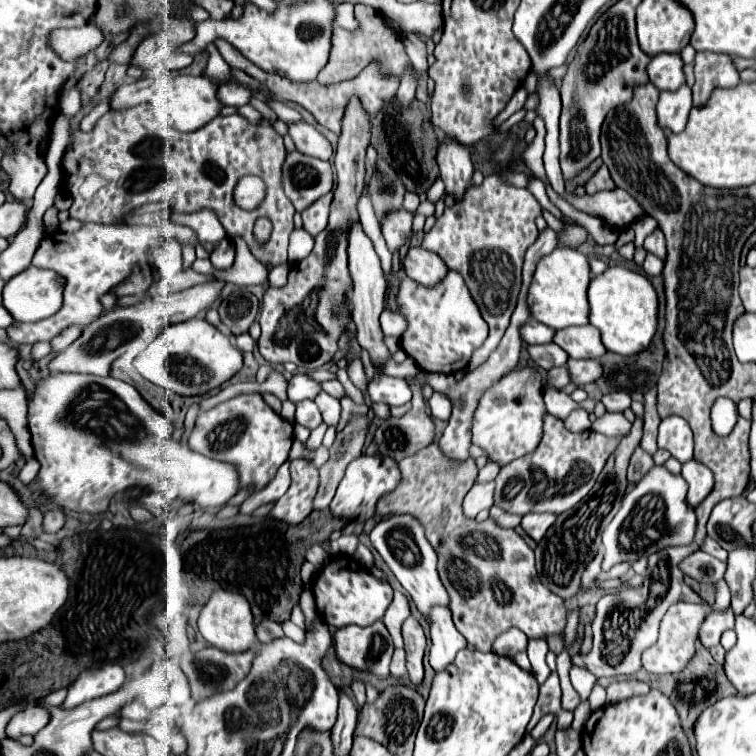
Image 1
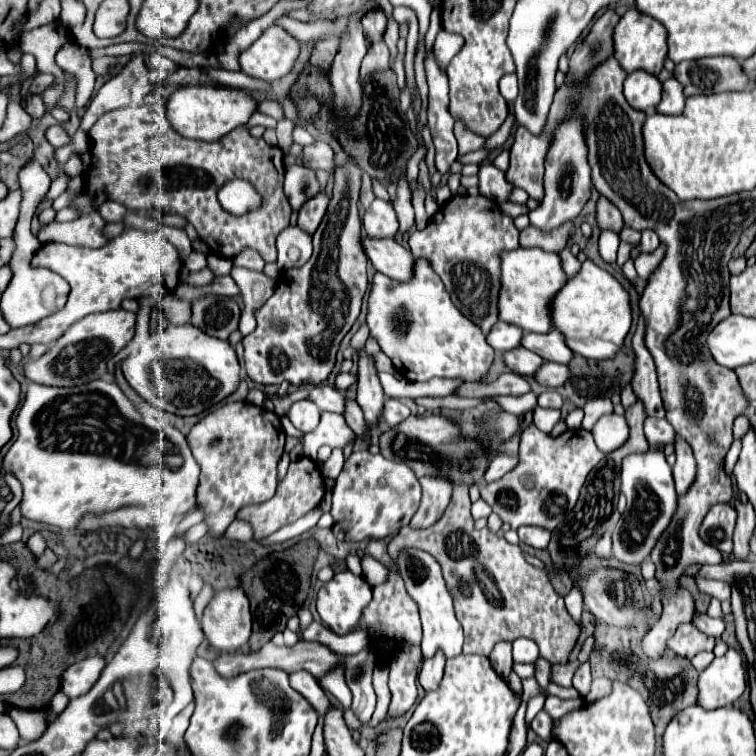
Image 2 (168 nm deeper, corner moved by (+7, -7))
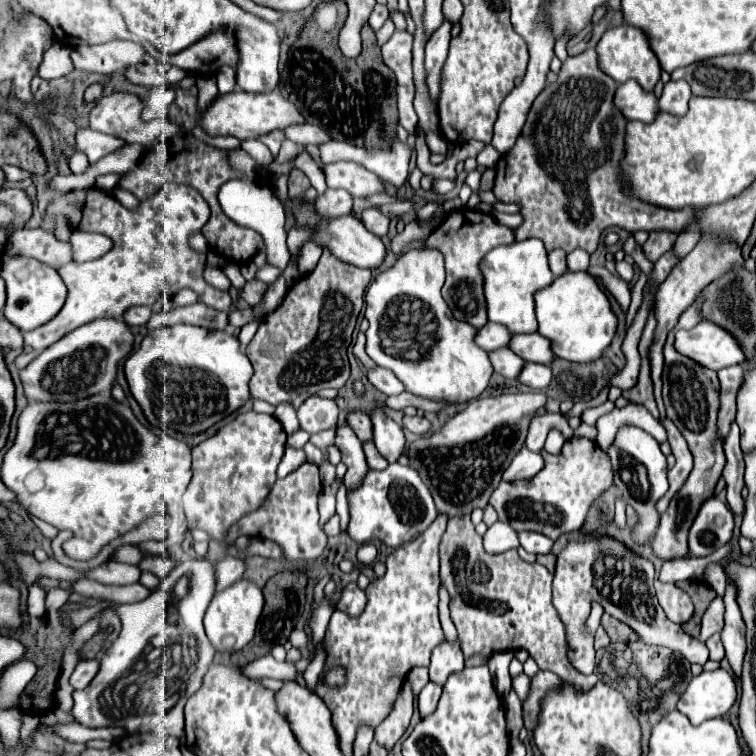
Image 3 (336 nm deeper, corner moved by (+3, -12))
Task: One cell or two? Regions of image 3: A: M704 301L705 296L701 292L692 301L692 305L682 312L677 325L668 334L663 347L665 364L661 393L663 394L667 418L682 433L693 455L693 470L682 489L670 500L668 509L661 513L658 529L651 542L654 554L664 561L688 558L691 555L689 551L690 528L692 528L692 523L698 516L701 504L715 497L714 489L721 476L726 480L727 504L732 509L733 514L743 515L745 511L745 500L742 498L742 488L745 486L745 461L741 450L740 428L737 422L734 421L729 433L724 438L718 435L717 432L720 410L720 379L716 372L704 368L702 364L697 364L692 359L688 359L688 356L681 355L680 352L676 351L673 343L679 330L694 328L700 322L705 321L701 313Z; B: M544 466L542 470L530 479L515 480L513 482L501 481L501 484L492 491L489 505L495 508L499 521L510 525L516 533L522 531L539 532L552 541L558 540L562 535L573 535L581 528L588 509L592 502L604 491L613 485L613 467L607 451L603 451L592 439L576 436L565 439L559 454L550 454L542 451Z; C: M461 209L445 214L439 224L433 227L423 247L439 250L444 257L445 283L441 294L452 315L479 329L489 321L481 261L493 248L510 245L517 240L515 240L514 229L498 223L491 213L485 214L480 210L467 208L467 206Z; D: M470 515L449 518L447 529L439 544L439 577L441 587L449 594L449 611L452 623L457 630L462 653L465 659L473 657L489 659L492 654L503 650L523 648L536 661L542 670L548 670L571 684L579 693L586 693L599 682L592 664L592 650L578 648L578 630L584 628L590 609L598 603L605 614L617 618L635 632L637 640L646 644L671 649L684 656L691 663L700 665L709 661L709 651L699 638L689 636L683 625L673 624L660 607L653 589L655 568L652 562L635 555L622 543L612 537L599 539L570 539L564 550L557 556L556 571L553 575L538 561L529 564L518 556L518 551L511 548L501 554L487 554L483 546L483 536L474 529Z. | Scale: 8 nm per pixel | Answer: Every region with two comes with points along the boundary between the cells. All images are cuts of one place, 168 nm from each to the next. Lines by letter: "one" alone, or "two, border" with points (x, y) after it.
A: two, border (724, 438), (724, 465), (721, 475)
B: one
C: one
D: two, border (553, 575), (552, 603), (565, 627), (567, 658), (579, 671), (585, 674), (594, 673)

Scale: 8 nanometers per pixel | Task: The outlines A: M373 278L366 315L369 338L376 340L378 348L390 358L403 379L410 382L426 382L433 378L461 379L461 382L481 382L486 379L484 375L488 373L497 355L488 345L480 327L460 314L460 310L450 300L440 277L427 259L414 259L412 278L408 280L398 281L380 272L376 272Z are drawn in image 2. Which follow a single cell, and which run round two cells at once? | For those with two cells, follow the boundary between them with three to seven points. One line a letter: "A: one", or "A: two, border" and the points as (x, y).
A: one

